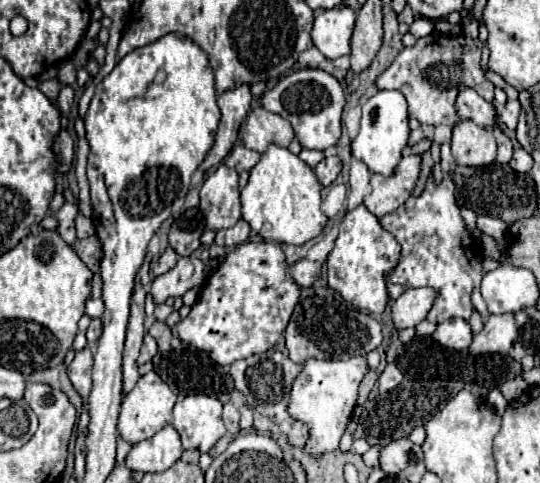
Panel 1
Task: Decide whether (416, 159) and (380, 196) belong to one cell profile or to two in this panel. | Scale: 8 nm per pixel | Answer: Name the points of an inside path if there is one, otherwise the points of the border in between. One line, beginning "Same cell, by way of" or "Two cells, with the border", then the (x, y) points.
Same cell, by way of (400, 180)

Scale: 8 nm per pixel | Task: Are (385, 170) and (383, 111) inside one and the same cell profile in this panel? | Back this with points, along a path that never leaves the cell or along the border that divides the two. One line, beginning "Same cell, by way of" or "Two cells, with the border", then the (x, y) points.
Same cell, by way of (381, 141)

